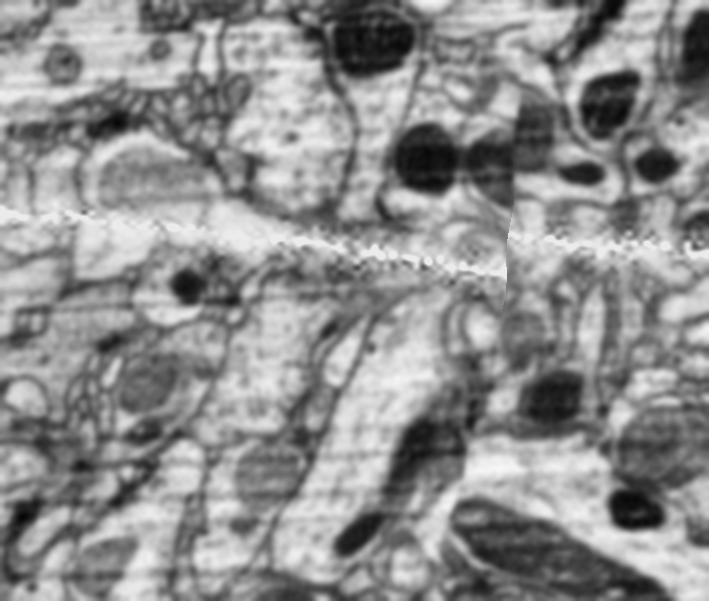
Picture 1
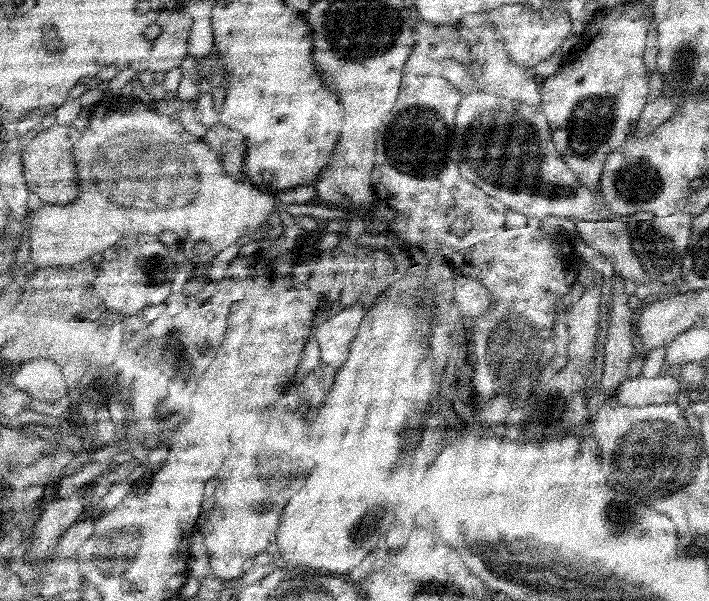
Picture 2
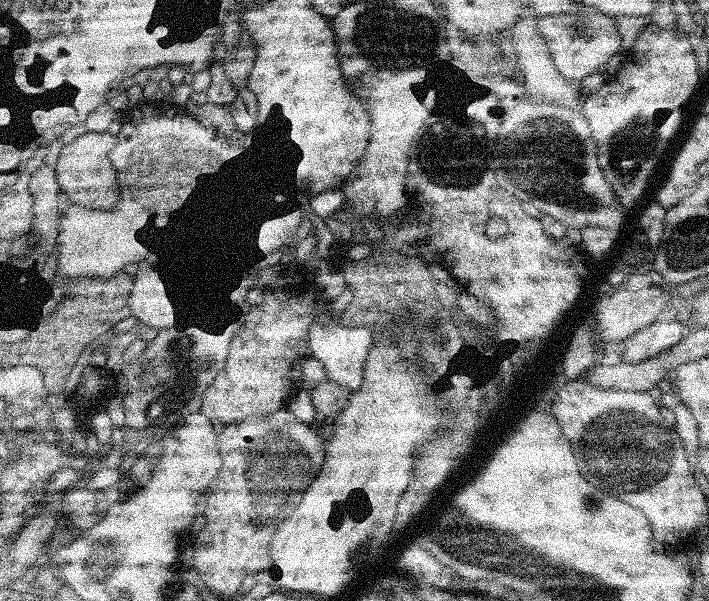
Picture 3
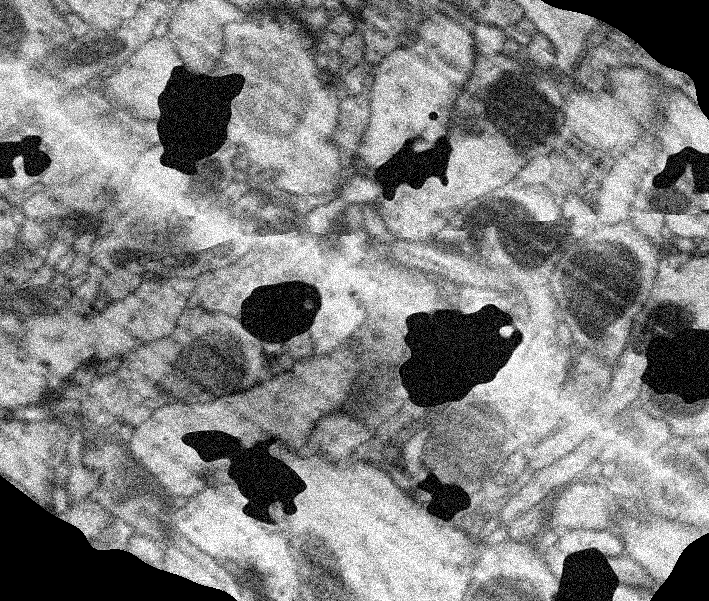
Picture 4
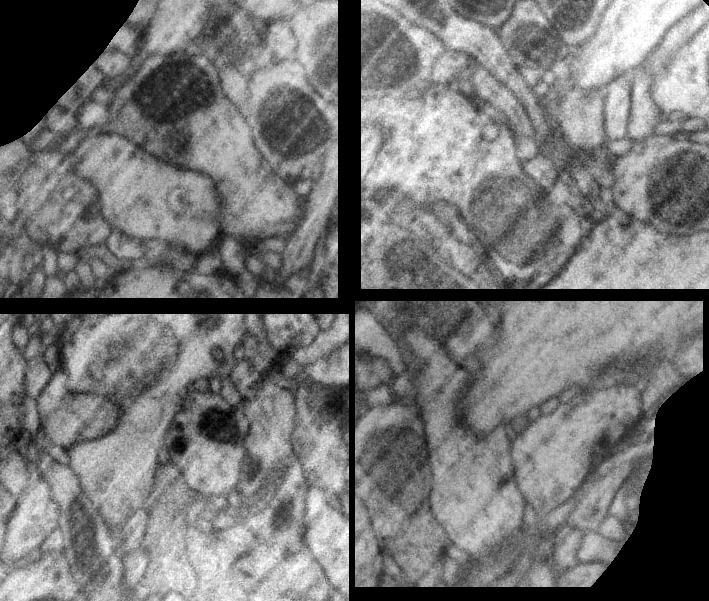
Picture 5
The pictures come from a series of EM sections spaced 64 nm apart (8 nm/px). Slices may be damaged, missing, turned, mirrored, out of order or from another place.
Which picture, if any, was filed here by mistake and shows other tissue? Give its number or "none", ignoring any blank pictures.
none

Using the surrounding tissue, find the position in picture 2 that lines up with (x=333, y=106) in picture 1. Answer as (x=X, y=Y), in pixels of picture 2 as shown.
(x=323, y=88)

